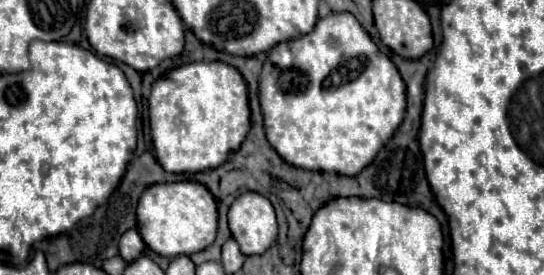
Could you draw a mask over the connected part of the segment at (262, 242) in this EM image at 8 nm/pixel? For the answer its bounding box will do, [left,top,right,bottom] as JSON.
[228,193,278,255]

